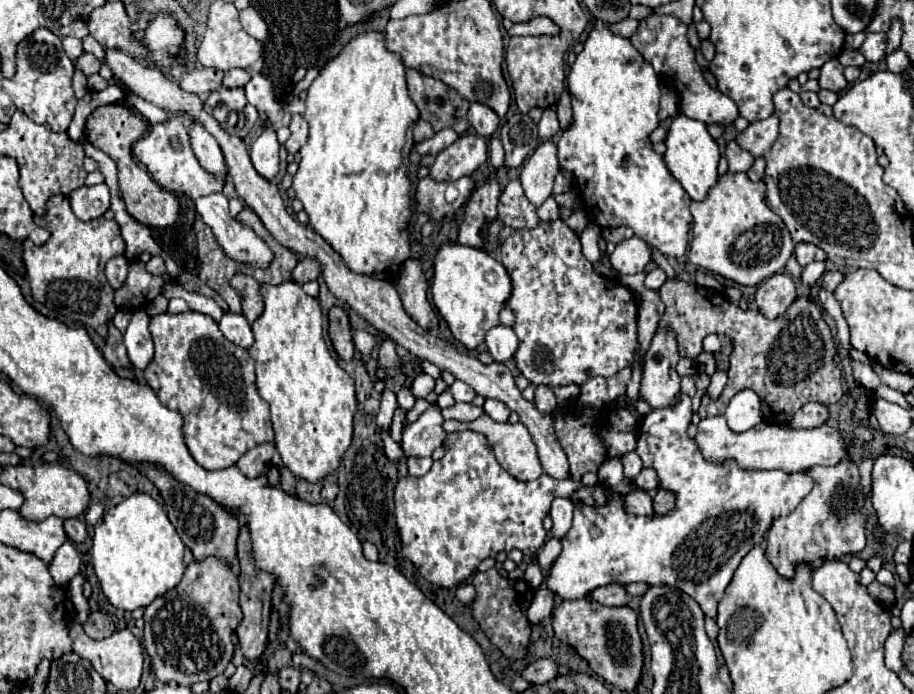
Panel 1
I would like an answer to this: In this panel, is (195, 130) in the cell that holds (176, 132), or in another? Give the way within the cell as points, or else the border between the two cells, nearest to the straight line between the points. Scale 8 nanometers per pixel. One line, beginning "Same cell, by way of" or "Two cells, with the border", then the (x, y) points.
Two cells, with the border (185, 121), (190, 131), (192, 150), (200, 166), (206, 172), (215, 176), (216, 180), (224, 183)

